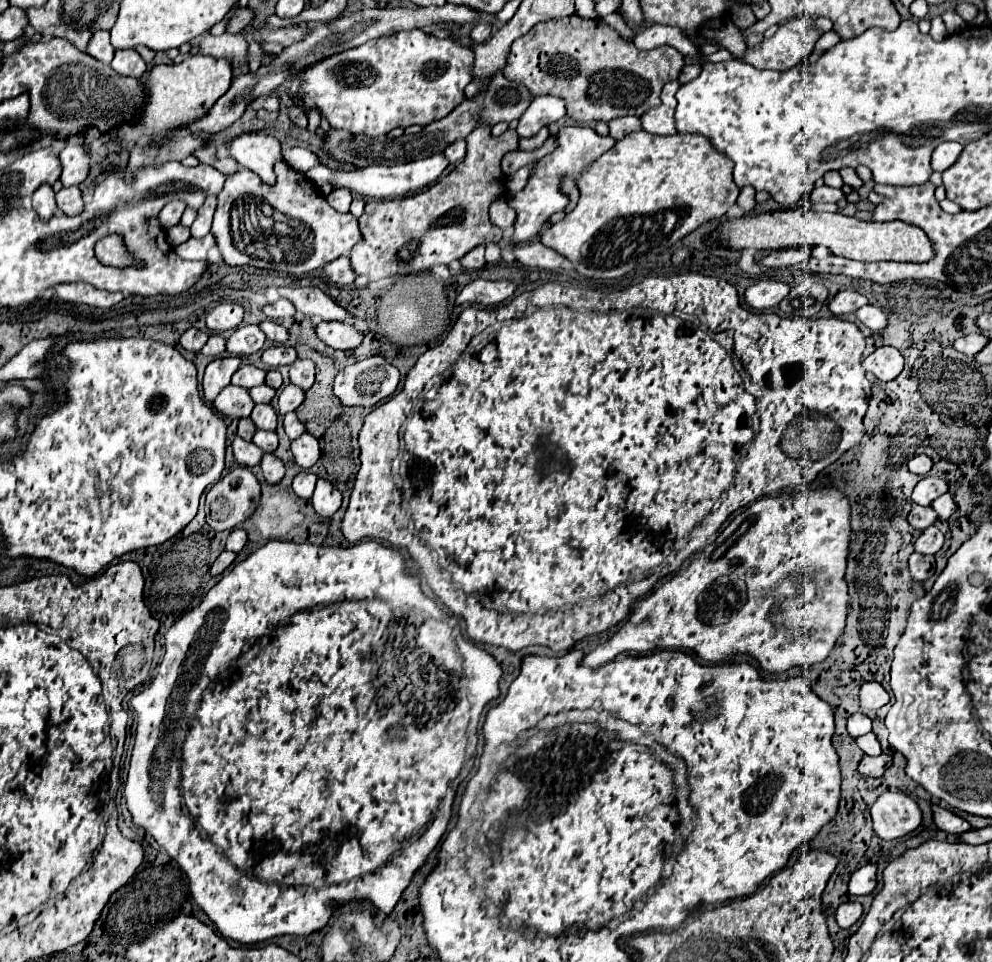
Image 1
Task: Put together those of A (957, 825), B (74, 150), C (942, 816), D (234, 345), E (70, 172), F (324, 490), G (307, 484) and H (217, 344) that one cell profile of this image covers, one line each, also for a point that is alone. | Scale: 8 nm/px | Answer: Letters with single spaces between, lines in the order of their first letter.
A C
B E
D
F
G
H

